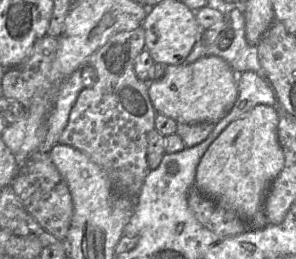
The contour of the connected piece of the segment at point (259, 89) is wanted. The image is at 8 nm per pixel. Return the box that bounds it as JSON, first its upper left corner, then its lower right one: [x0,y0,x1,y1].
[208,71,277,141]

